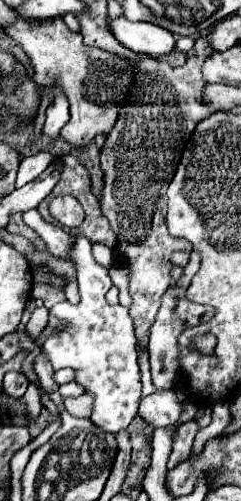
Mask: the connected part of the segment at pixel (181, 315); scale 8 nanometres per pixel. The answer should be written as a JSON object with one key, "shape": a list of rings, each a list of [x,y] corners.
{"shape":[[[168,288],[166,294],[162,296],[162,306],[160,312],[156,316],[156,322],[152,324],[150,330],[150,368],[152,368],[152,382],[158,390],[166,390],[166,388],[174,388],[176,382],[180,380],[180,366],[178,366],[178,336],[182,330],[198,326],[208,322],[212,316],[216,314],[216,310],[212,306],[204,306],[204,304],[196,304],[190,302],[184,296],[182,288]]]}

